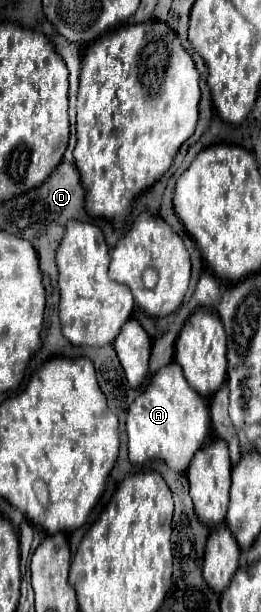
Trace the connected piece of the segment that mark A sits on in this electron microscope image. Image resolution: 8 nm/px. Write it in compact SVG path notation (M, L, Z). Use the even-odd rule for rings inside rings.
M172 361L152 377L148 389L128 407L126 433L132 463L160 459L170 467L170 471L186 473L194 453L212 439L210 409L206 401L188 385L182 367Z

